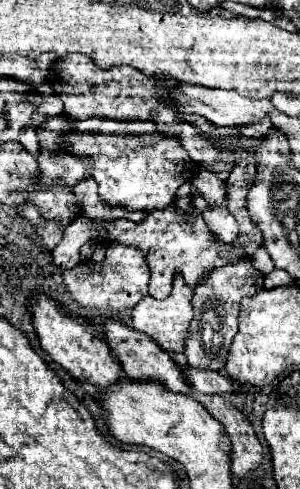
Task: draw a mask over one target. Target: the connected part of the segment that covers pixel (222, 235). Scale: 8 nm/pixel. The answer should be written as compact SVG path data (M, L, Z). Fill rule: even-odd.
M215 206L215 208L207 208L203 212L203 218L209 226L209 230L225 244L233 242L237 236L237 226L235 226L235 218L231 216L231 212L223 206Z

